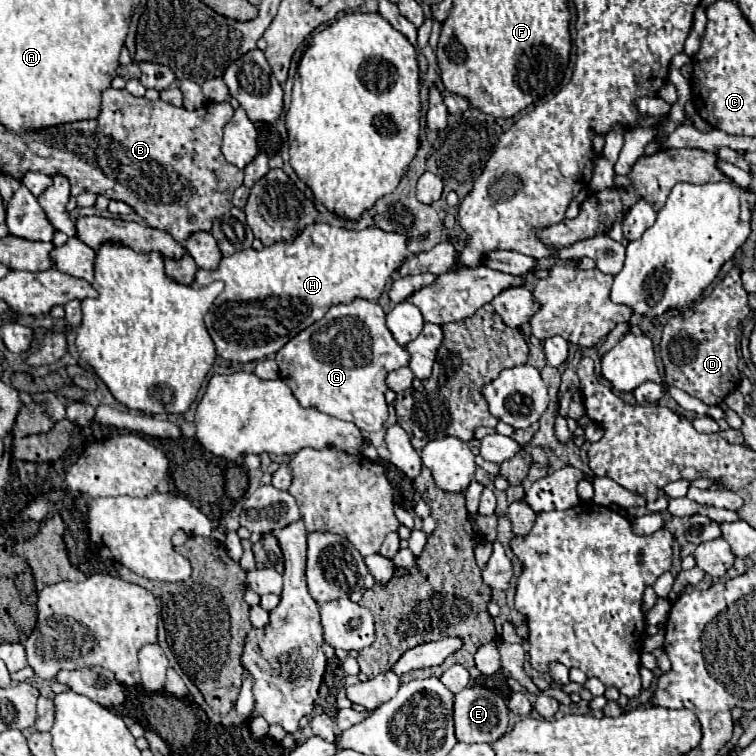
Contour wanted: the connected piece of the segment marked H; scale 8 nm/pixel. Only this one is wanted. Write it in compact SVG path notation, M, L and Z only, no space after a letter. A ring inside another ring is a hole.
M313 223L299 229L291 241L273 243L261 251L243 249L231 257L223 257L215 271L199 269L193 289L211 285L213 281L223 281L225 289L215 299L211 315L205 315L207 331L217 347L217 355L227 361L247 363L267 359L275 355L287 341L291 341L299 331L307 329L315 321L323 319L331 305L351 303L353 299L379 299L387 279L399 269L407 257L407 239L397 233L387 233L377 227L367 227L363 231L347 231L331 227L327 223Z

